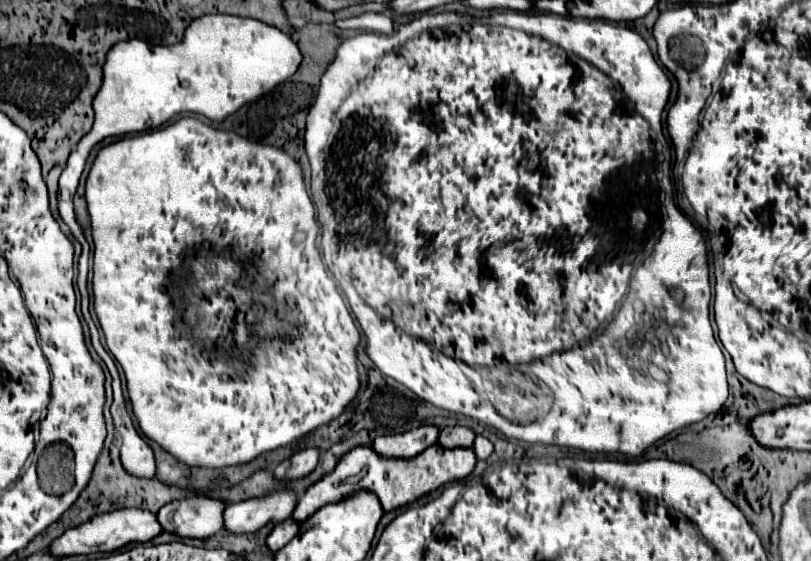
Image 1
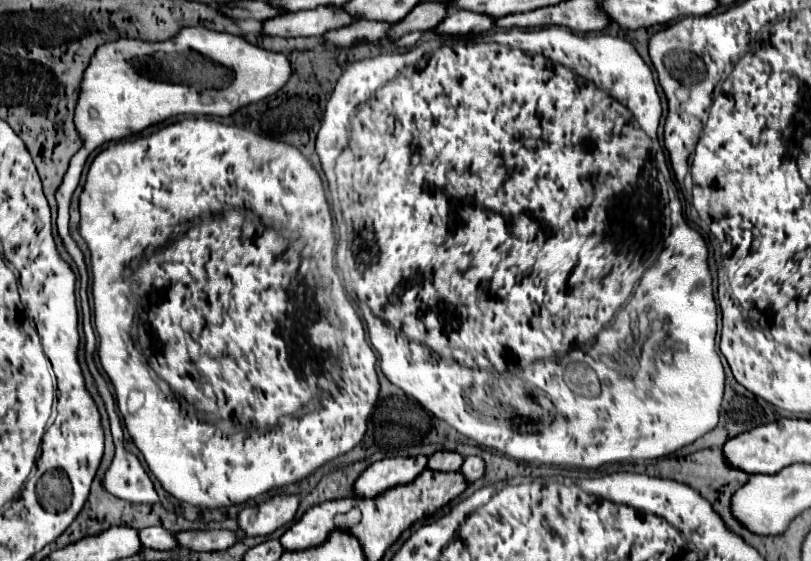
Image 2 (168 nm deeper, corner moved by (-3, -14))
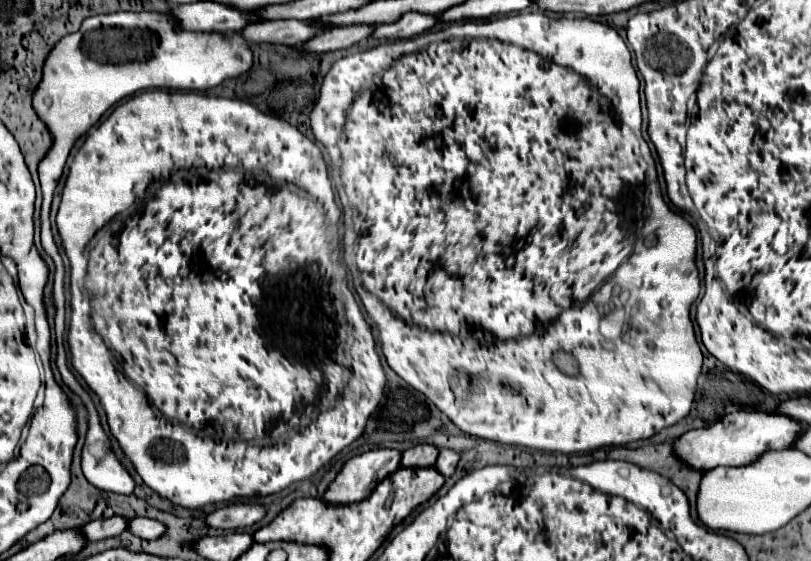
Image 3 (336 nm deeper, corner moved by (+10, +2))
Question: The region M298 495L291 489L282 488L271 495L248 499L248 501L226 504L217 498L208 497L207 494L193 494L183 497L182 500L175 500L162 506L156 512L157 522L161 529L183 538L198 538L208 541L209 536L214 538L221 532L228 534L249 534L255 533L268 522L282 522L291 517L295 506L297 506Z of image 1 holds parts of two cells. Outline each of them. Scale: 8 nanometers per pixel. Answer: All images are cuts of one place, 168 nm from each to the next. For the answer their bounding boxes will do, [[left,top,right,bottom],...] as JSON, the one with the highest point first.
[[222,488,298,534],[156,494,226,541]]

